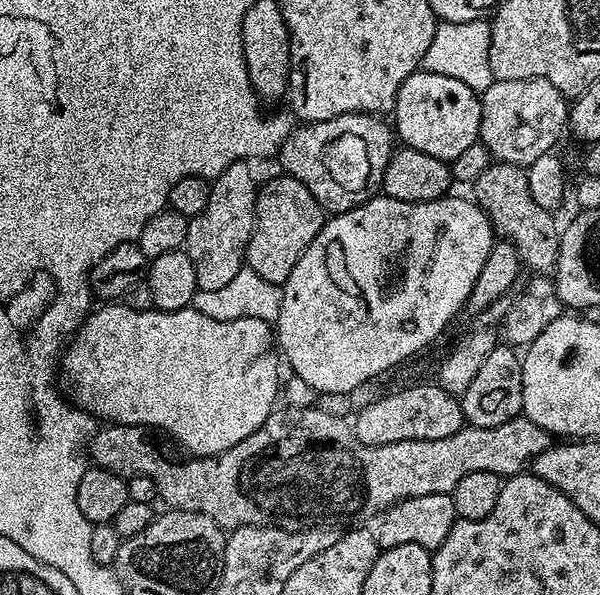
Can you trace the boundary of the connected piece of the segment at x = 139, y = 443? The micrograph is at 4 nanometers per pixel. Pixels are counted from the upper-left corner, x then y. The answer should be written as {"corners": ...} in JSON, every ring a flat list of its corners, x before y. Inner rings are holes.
{"corners":[[299,405,303,407,287,407,284,411,280,409,272,410,271,416,268,417,259,428,253,433,249,433,249,437,245,437,241,441,237,441,237,445,233,445,229,449,225,449,220,455,201,455,198,457,183,457,187,459,170,459,157,444,151,443,152,432,146,427,134,427,128,423,116,423,114,425,103,425,96,430,91,436,89,444,89,459,92,464,101,469,105,469,109,473,117,473,129,480,140,475,141,477,149,477,149,481,153,481,153,485,157,485,157,496,160,500,167,502,166,506,173,511,188,511,189,513,201,513,205,517,209,517,219,527,226,529,228,532,235,531,238,527,282,527,288,531,302,531,305,525,323,525,328,521,339,521,335,519,355,519,358,515,364,515,365,518,374,520,376,517,388,511,393,504,401,502,402,499,409,497,425,497,429,493,441,493,442,495,450,495,452,489,457,485,457,481,461,481,461,477,465,477,465,473,497,473,501,477,510,477,520,474,530,464,532,459,537,458,546,447,552,446,553,436,551,432,541,429,541,425,534,423,532,419,520,417,510,419,496,427,472,427,464,425,457,433,453,433,453,437,441,437,437,441,399,441,393,445,365,445,358,439,354,433,352,424,346,418,339,418,333,413,322,411,320,406]]}

